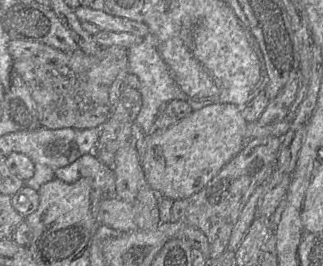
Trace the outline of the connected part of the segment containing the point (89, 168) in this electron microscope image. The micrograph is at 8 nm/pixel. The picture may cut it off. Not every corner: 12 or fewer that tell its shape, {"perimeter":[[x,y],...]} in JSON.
{"perimeter":[[94,153],[57,169],[55,178],[86,178],[104,197],[115,195],[114,171]]}

